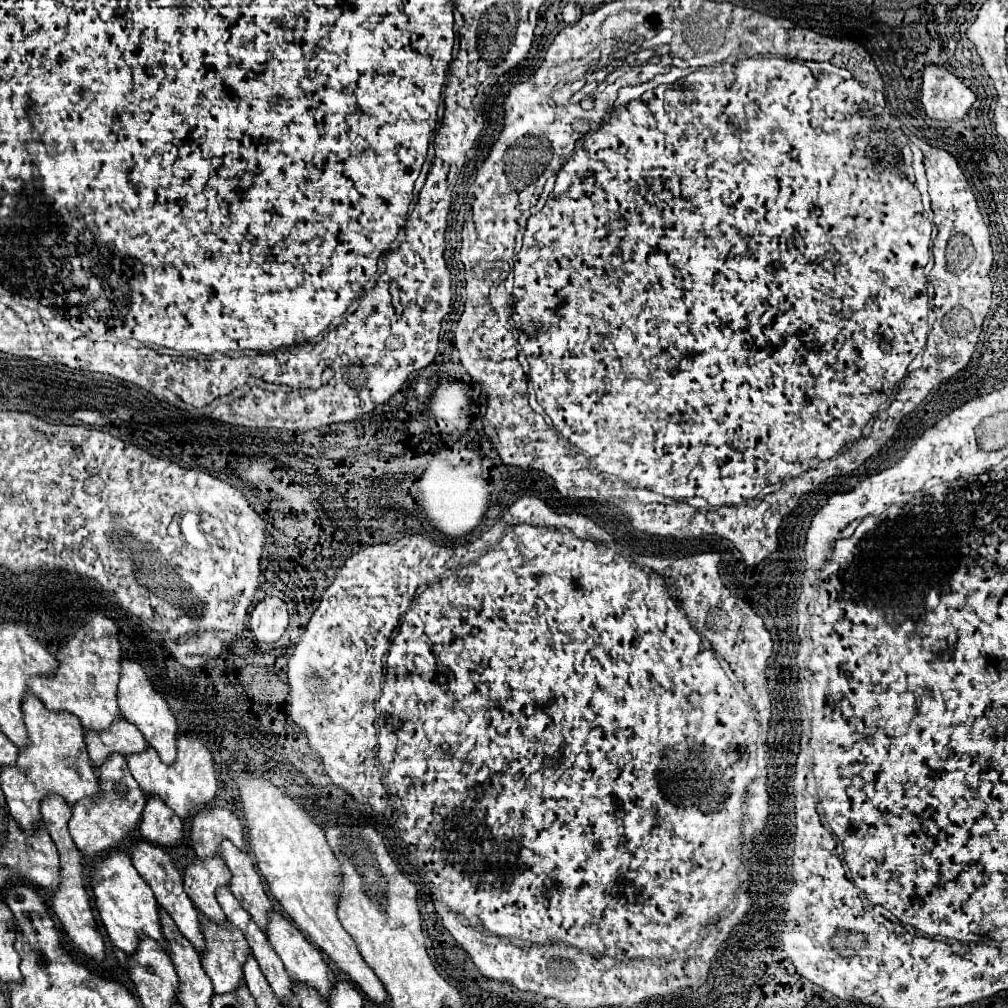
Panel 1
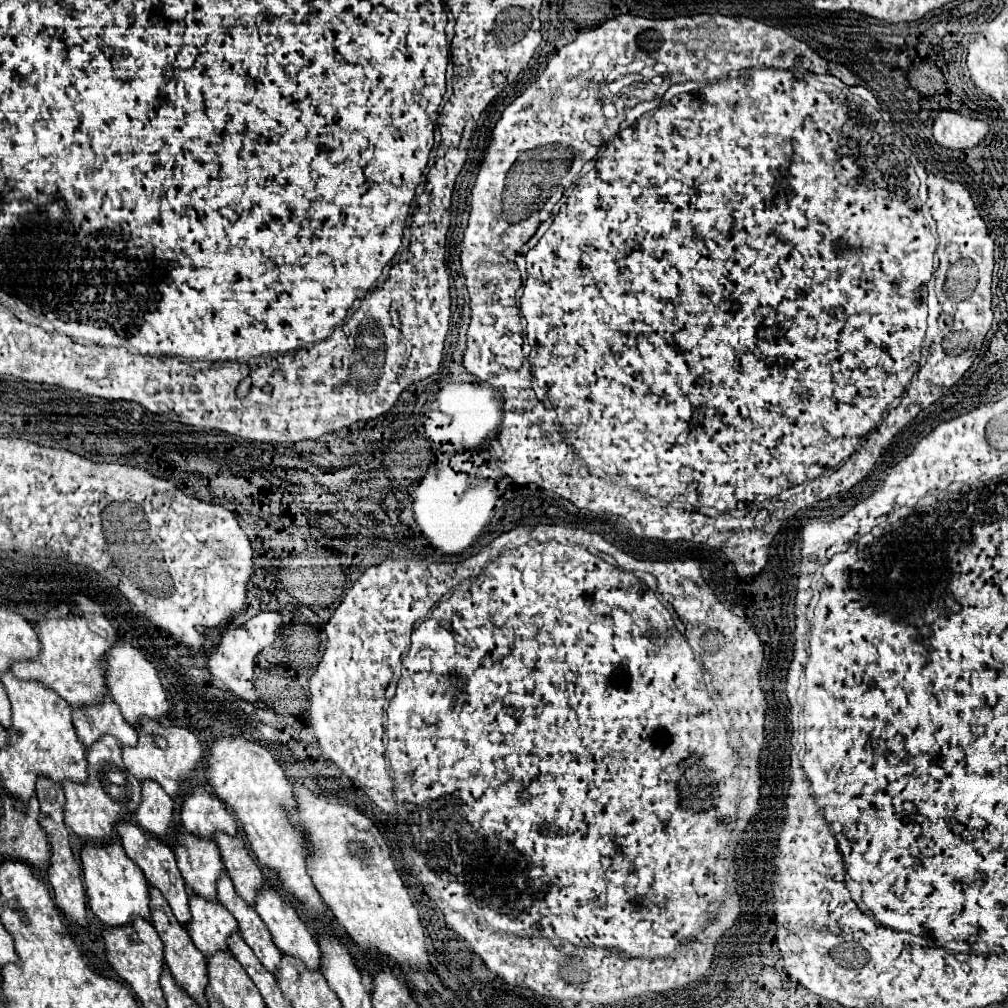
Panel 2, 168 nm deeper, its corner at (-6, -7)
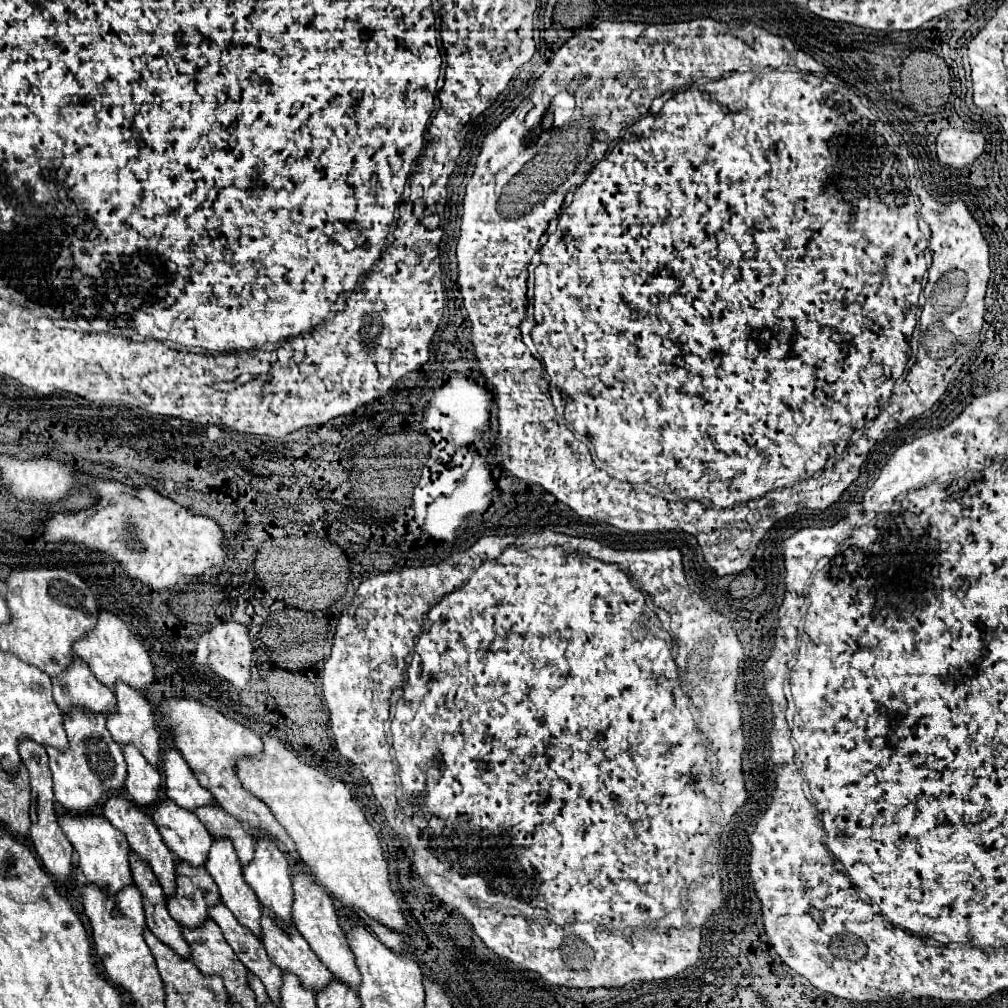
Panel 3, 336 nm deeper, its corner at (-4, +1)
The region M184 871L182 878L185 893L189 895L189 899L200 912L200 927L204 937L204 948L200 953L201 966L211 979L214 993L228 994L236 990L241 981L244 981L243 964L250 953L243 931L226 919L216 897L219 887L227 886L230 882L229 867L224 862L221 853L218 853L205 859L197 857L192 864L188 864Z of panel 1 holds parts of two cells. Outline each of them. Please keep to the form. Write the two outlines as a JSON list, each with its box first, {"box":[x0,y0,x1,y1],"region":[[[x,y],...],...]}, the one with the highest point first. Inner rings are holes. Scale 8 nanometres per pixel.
[{"box":[182,853,231,924],"region":[[[221,853],[205,859],[197,857],[184,871],[182,878],[185,893],[200,915],[205,915],[216,924],[223,924],[226,916],[217,901],[216,891],[229,884],[231,874]]]},{"box":[200,915,250,994],"region":[[[200,915],[200,927],[204,937],[204,948],[200,953],[201,966],[211,979],[214,993],[228,994],[236,990],[241,981],[244,981],[243,964],[250,953],[248,942],[243,931],[227,919],[223,921],[223,924],[216,924],[205,915]]]}]

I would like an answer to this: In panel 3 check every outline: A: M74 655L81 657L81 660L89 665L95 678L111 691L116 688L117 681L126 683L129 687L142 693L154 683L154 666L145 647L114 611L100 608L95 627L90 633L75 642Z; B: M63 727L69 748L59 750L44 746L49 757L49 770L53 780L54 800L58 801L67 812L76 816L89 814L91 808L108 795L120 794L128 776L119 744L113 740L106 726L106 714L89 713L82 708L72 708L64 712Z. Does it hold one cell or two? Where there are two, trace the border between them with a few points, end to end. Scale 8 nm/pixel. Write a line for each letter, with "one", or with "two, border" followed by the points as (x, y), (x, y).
A: one
B: one

